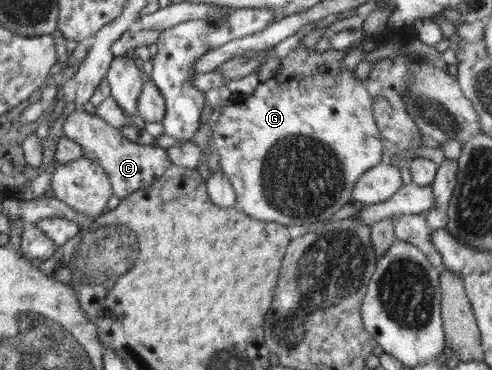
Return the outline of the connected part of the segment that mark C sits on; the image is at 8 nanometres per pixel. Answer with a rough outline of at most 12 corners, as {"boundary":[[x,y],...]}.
{"boundary":[[68,115],[64,136],[102,166],[120,200],[173,164],[165,149],[132,143],[101,117]]}

